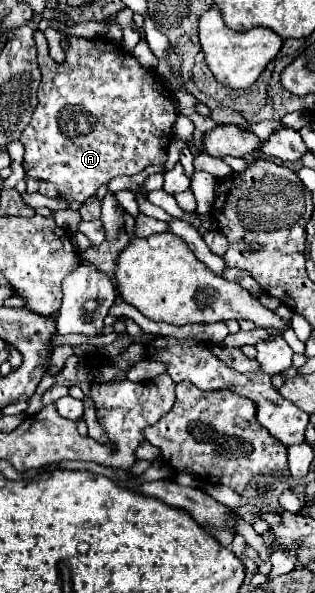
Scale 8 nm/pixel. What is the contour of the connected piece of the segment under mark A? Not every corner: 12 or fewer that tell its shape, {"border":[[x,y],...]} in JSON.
{"border":[[36,32],[26,176],[82,204],[162,166],[178,110],[112,40]]}

